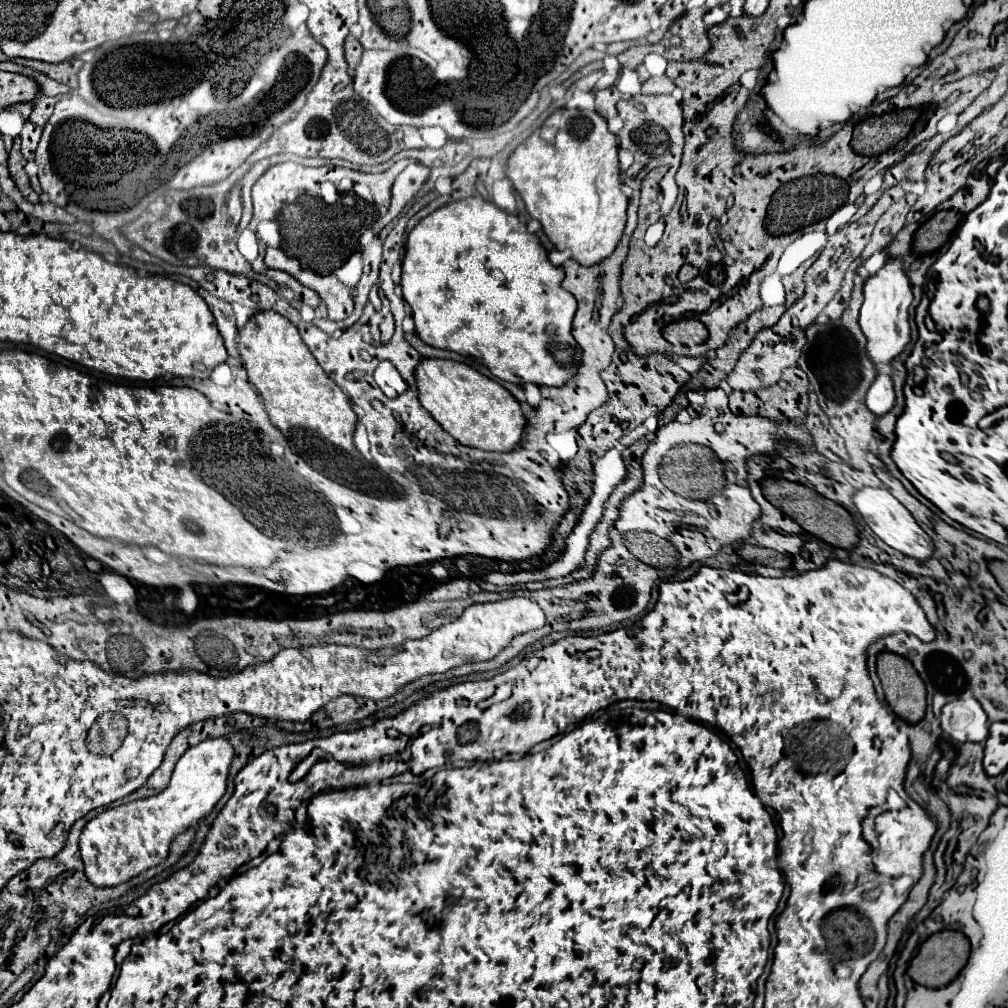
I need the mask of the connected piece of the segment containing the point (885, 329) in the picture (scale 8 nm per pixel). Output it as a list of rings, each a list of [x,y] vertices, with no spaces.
[[[889,258],[885,266],[865,282],[865,302],[859,314],[861,332],[867,338],[867,358],[879,368],[881,364],[891,364],[895,356],[899,356],[909,342],[909,306],[913,302],[913,292],[907,274],[903,272],[903,264],[897,258]]]

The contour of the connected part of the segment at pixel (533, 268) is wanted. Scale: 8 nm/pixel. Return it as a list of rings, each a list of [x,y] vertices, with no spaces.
[[[465,198],[465,200],[457,200],[457,202],[441,206],[439,210],[435,210],[427,218],[423,218],[409,232],[407,250],[405,250],[405,258],[403,258],[401,288],[403,288],[403,298],[413,308],[413,320],[415,320],[417,336],[425,344],[429,344],[433,348],[445,348],[445,350],[453,350],[457,354],[473,356],[479,362],[483,362],[491,370],[493,376],[497,376],[499,380],[505,380],[505,382],[513,382],[513,384],[533,382],[537,386],[565,386],[571,378],[575,378],[575,374],[581,366],[581,348],[579,348],[579,344],[575,342],[575,338],[571,334],[571,322],[573,322],[573,316],[575,316],[575,310],[577,310],[577,300],[571,292],[561,288],[563,278],[565,278],[563,268],[557,268],[549,262],[547,250],[543,248],[539,238],[535,234],[527,232],[527,226],[515,214],[509,214],[509,212],[497,208],[493,202],[489,202],[485,198]]]

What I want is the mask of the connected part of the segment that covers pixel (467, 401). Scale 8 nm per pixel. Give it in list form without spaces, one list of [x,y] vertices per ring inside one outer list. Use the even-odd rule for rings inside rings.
[[[423,360],[415,370],[421,406],[451,434],[457,442],[491,452],[511,452],[525,428],[525,416],[519,402],[495,380],[479,374],[475,368],[453,360]]]

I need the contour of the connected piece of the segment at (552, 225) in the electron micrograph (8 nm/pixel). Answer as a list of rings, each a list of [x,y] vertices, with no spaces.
[[[557,110],[545,120],[545,126],[559,128],[557,144],[545,144],[539,138],[539,132],[535,132],[509,156],[507,178],[521,194],[531,218],[543,224],[545,234],[557,246],[557,250],[571,250],[573,260],[577,260],[581,266],[599,264],[613,254],[627,222],[629,198],[621,192],[621,170],[617,158],[619,140],[609,132],[607,120],[603,116],[587,110]]]

